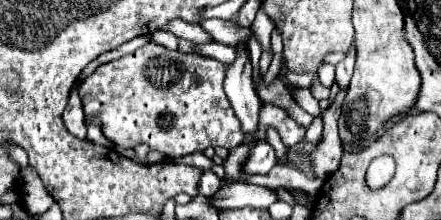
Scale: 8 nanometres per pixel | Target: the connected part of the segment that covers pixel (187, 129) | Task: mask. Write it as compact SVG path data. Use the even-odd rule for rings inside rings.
M149 41L147 45L143 45L141 49L137 49L131 55L125 55L117 61L99 65L87 79L81 81L79 93L81 93L85 115L101 119L103 135L111 143L115 143L119 147L135 147L139 143L147 143L151 149L165 153L165 157L183 157L183 155L203 151L207 147L217 147L217 145L231 151L237 145L249 143L251 137L255 137L257 141L267 141L266 133L269 127L279 131L279 137L287 147L299 143L305 137L307 129L301 127L295 119L291 119L283 107L265 102L260 109L259 129L253 136L243 133L241 123L235 117L227 95L223 93L223 79L225 79L223 63L209 59L209 57L193 55L193 53L169 51L169 49Z

